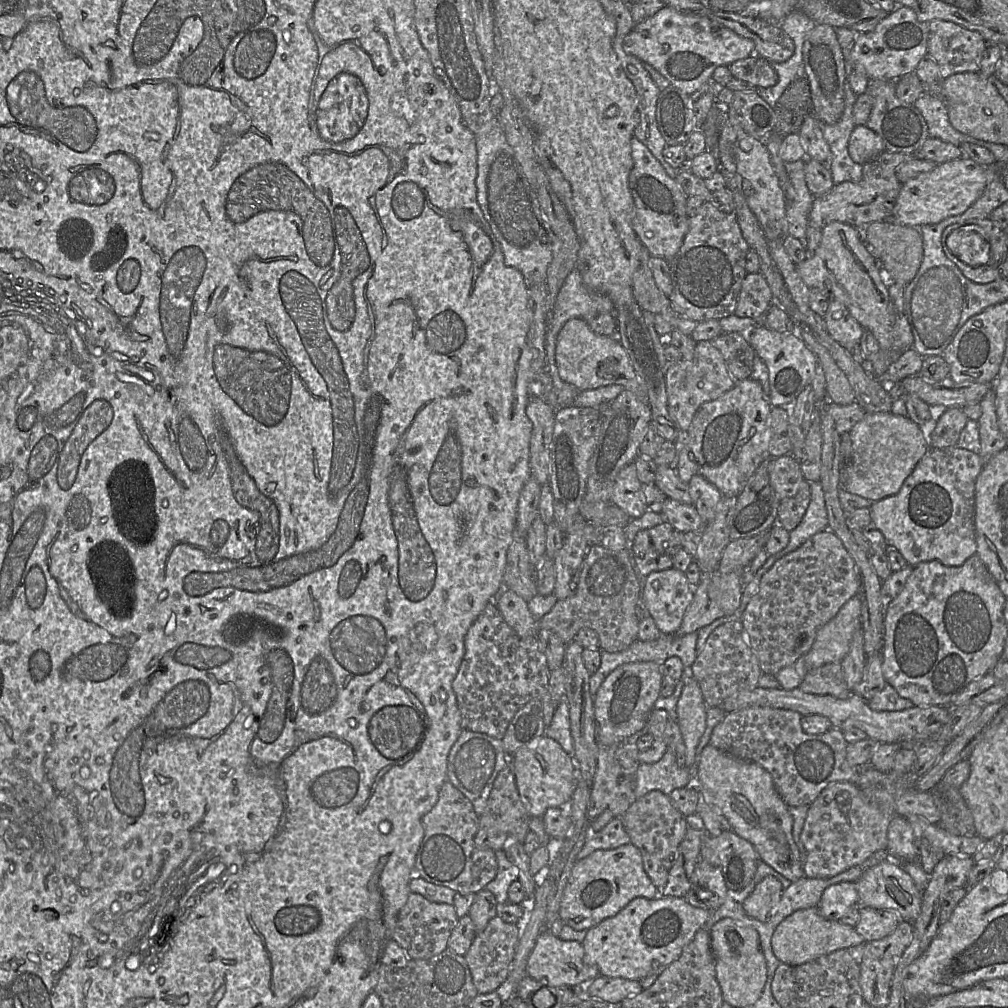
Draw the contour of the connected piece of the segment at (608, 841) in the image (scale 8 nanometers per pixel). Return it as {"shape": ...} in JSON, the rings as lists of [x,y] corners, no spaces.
{"shape":[[[621,818],[612,819],[600,831],[591,833],[589,838],[577,854],[577,861],[587,857],[599,849],[615,849],[631,843]]]}

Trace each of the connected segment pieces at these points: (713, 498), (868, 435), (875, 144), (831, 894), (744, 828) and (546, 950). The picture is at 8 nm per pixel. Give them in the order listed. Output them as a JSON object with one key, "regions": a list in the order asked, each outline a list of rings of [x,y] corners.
{"regions":[[[[693,475],[689,483],[692,505],[707,523],[714,517],[716,507],[723,499],[720,490],[701,475]]],[[[866,413],[850,431],[851,453],[840,470],[840,488],[872,502],[897,494],[928,451],[926,431],[907,416]]],[[[866,125],[856,126],[848,143],[851,159],[861,165],[874,159],[885,151],[882,138]]],[[[840,882],[825,889],[818,907],[825,919],[840,921],[851,908],[858,905],[858,902],[855,883]]],[[[712,745],[703,748],[696,783],[704,799],[728,819],[732,831],[749,841],[760,859],[792,883],[805,876],[792,835],[793,817],[775,789],[771,774],[755,762],[733,757]]],[[[543,929],[527,961],[527,975],[537,980],[546,980],[550,986],[579,985],[584,981],[592,981],[598,976],[596,966],[583,962],[584,948],[580,942],[561,940],[549,930]]]]}

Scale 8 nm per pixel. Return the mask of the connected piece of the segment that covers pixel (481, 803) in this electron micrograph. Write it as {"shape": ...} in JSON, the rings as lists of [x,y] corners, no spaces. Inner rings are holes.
{"shape":[[[463,729],[448,755],[447,780],[471,801],[476,814],[481,816],[486,808],[493,783],[507,764],[508,754],[504,751],[502,740]]]}

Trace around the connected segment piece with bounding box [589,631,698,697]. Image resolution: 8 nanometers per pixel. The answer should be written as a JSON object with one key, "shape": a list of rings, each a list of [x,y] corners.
{"shape":[[[698,631],[686,635],[661,633],[652,641],[635,640],[626,650],[609,653],[601,652],[598,670],[589,679],[590,694],[594,697],[605,678],[623,664],[634,662],[655,662],[662,665],[666,659],[677,656],[683,664],[683,677],[693,677],[692,664],[696,659]]]}

